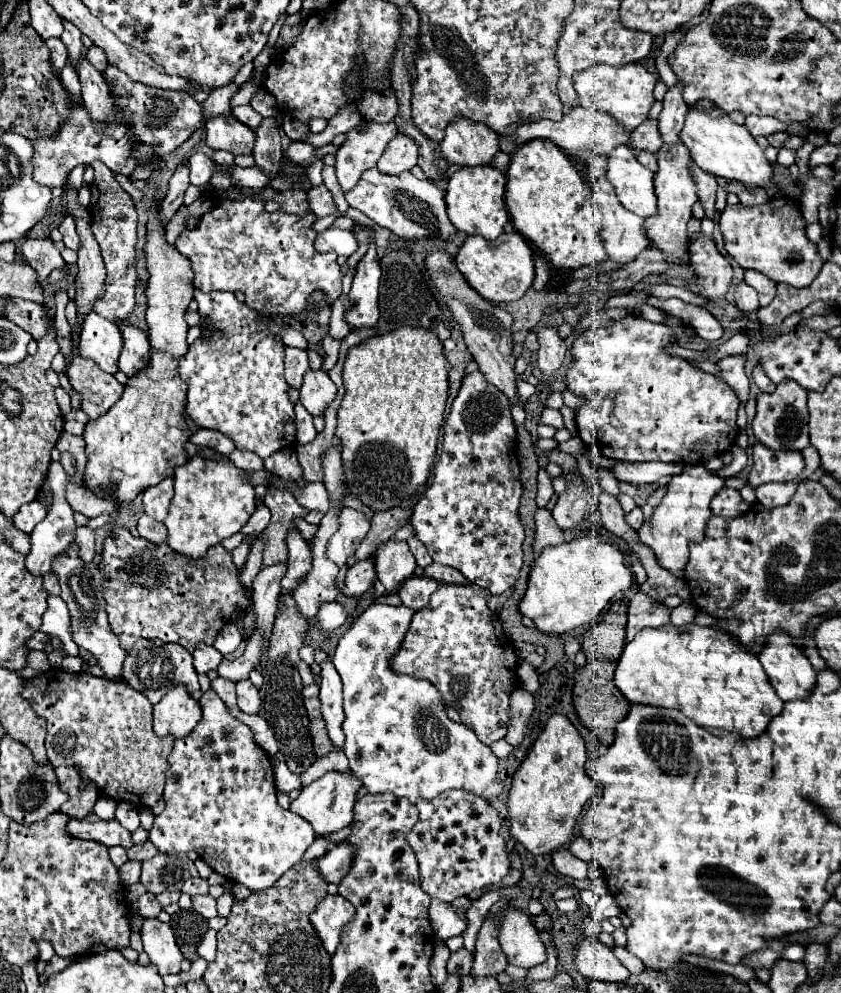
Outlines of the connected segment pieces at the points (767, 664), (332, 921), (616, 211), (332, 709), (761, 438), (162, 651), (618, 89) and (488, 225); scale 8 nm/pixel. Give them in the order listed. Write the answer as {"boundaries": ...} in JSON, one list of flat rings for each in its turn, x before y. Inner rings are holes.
{"boundaries":[[[773,633,759,653,759,661,781,701,805,699,815,687,817,673,801,649,791,645,785,633]],[[327,895,309,913,309,921,311,921,313,929,317,931,327,953,331,953,331,955,335,953,343,925,347,925,347,921,351,921,353,915,355,915,353,905,339,895]],[[601,177,593,189,593,197,595,203,599,205,601,213,603,213,603,221,601,221,601,239,605,243,605,251,607,251,607,261,613,261,617,265,617,269,627,267,631,261,637,259,637,255,649,245,645,233,643,233,643,219,635,217,631,211,623,209,623,205,619,205,615,191,611,189,611,185,605,181,605,177]],[[331,659,321,663,321,715,325,721,327,735,335,747,335,751,343,751,345,733,341,731,343,725,343,701,341,701,341,677,335,671]],[[785,381,775,389,775,393,759,393,757,415,753,419,753,435,757,443,773,451,803,451,809,445,809,411,807,411,807,391,795,381]],[[139,639,127,659,123,661,123,679,133,685,139,693,143,693,153,705,161,701,161,697,175,689,177,685,185,685,189,693,199,691,199,681,195,667,191,665,191,653,183,651,181,645,163,643,159,639]],[[599,63,581,73,575,73,573,77,573,85,581,99,581,105,585,107,593,105,597,109,603,109,605,113,615,117,627,129,627,133,631,133,637,125,641,125,647,119,647,109,651,109,651,105,655,103,653,97,655,83,657,83,655,75,651,75,641,63,629,63,623,67,609,67]],[[461,167,447,185,445,191,445,203,447,203,447,215,451,223,467,233,467,235,481,235,487,241,497,239,503,233,505,223,509,221,507,205,503,201,505,197,505,175,497,171,495,167]]]}

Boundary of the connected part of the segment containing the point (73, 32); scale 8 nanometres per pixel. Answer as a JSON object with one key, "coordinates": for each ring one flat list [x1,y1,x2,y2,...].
{"coordinates":[[63,21,63,35,61,35,61,41,65,43,65,47,67,47,67,51,69,51,69,57,71,57,71,61,73,61,73,67,75,67,75,61,79,61,79,53,87,53,87,49,83,47,83,43,81,43,81,31,75,27,75,25,71,25,69,21]]}

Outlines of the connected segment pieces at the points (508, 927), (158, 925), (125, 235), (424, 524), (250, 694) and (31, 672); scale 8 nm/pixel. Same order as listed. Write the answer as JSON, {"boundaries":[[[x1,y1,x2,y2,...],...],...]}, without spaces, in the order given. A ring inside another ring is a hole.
{"boundaries":[[[505,909,505,915,501,917,499,943,509,965,531,969,547,959,545,945,541,943,537,929,529,915,519,909]],[[145,919,141,939,145,953,149,955,151,963,157,965,161,977,169,973,179,973,183,955,175,943,175,935,169,923,161,923,159,919]],[[103,163,91,165,95,169,95,179,89,185,91,187,91,231,95,235,95,241,101,247,101,255,107,269,105,279,105,295,95,303,95,311,109,319,119,321,131,313,135,307,135,243,137,243,137,211,127,191,115,181,115,175,111,169,107,169]],[[481,371,465,375,459,395,455,397,443,425,443,449,441,449,443,453,433,467,431,485,413,507,411,517,415,537,427,547,435,563,455,567,471,583,489,589,491,595,499,595,511,589,523,565,521,545,525,533,517,515,521,499,521,481,519,481,519,461,515,455,515,437,517,431,511,419,507,397,491,383,487,383]],[[239,681,237,685,237,707,243,711,243,713,259,713,261,709,261,695,259,691,251,685,251,681]],[[30,650,27,658,27,664,24,668,17,671,24,679,47,673,50,670,50,665,47,659,47,654,44,651]]]}

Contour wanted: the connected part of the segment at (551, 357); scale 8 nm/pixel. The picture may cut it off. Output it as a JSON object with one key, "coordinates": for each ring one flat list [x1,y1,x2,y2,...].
{"coordinates":[[541,327,537,331,539,337,539,351,537,351,537,363,539,369,545,371,547,375,557,373,565,358,567,347,564,339,557,333,559,327]]}

